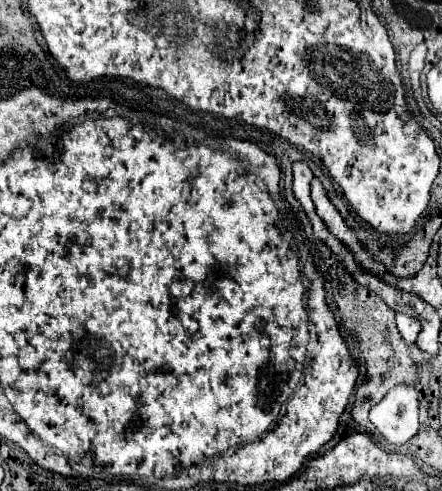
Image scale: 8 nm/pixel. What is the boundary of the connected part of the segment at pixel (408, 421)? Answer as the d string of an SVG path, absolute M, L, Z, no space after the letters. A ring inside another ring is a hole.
M412 386L392 388L372 410L370 422L386 438L400 446L418 432L418 392Z

